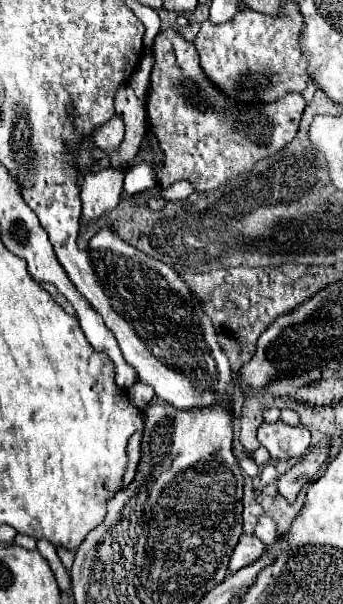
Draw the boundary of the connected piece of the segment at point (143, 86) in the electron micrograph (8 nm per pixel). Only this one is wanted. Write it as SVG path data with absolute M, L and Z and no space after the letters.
M152 53L142 55L142 59L140 59L140 63L138 63L138 69L134 71L134 75L132 75L132 79L130 79L130 85L132 85L134 93L136 93L136 97L138 97L138 99L142 99L142 101L144 101L144 99L146 99L146 95L148 95L152 63L154 63Z

